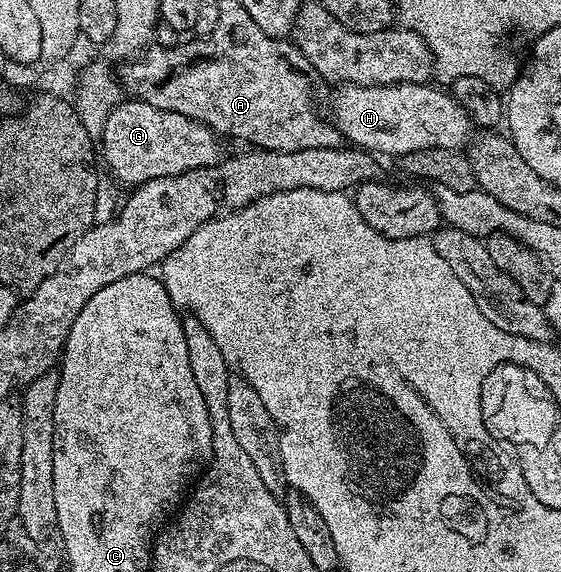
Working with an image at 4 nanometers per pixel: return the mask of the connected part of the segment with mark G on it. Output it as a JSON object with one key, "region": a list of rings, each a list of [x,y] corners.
{"region":[[[135,98],[128,99],[117,104],[106,118],[102,135],[102,160],[108,163],[118,183],[127,186],[145,184],[154,178],[177,176],[186,170],[205,168],[221,159],[221,141],[217,133],[205,124],[186,118],[186,114],[171,112],[159,103],[147,104]]]}

